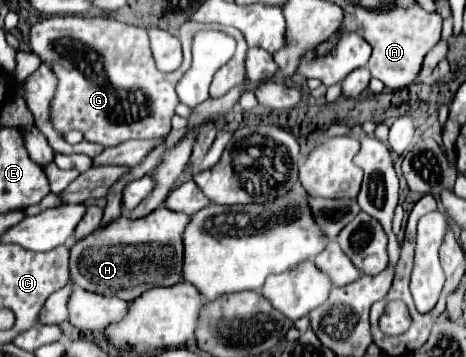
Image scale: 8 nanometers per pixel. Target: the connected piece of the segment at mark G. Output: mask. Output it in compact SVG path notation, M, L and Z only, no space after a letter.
M52 16L34 24L30 30L30 48L58 74L54 124L60 134L76 128L84 132L84 140L102 144L104 148L132 138L164 138L170 132L170 120L178 104L174 86L190 66L190 42L198 28L204 28L204 24L186 22L180 28L184 62L176 72L164 74L152 60L148 34L142 26L130 26L114 18L84 16Z

